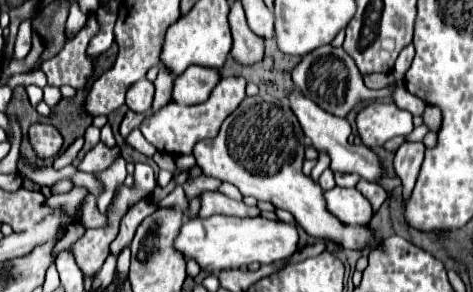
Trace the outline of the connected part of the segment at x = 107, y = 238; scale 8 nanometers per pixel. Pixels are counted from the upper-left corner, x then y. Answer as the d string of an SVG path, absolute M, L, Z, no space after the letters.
M112 205L108 207L108 227L88 229L82 239L78 239L70 249L74 251L76 263L86 275L96 275L110 253L110 243L118 235L118 221L130 205Z

